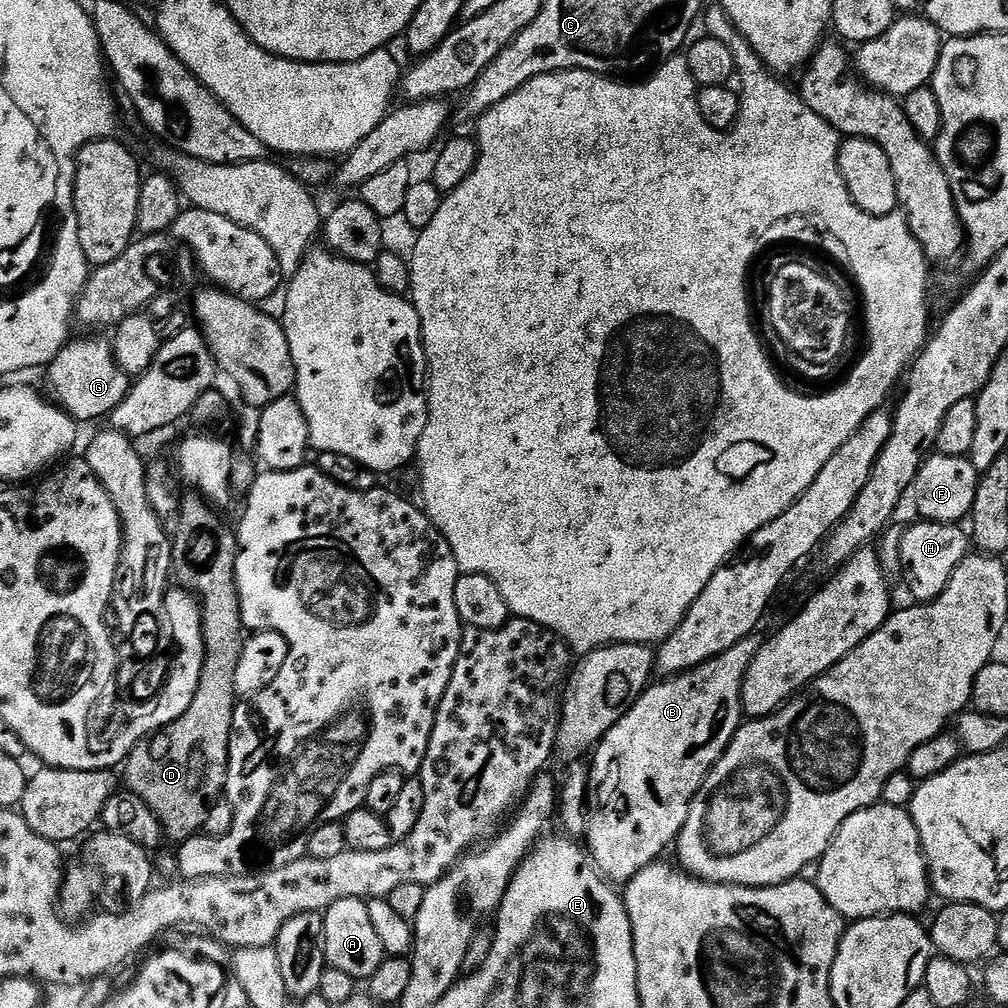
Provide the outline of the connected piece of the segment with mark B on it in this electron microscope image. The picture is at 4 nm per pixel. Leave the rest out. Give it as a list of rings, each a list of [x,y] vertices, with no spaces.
[[[756,634],[747,636],[702,666],[680,676],[661,679],[661,684],[653,683],[645,688],[638,702],[634,702],[628,713],[610,726],[608,733],[596,745],[596,757],[590,763],[590,780],[596,801],[593,804],[591,801],[586,816],[586,852],[605,881],[613,885],[627,885],[646,866],[657,863],[667,848],[669,851],[675,845],[690,814],[692,799],[740,729],[742,686],[750,662],[754,662],[762,643],[761,637],[758,637]]]

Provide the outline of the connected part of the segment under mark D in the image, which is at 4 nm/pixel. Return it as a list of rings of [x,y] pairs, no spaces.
[[[188,494],[180,501],[180,517],[174,529],[172,541],[172,570],[174,580],[179,587],[185,588],[200,601],[202,614],[202,634],[205,638],[205,662],[202,664],[202,676],[199,679],[197,694],[190,708],[173,724],[166,725],[160,731],[141,738],[128,753],[128,759],[122,764],[122,780],[127,791],[133,792],[154,814],[164,827],[164,835],[169,841],[183,842],[204,832],[206,818],[210,810],[225,795],[224,787],[228,781],[228,755],[232,741],[232,723],[238,711],[238,697],[234,686],[234,677],[238,675],[238,662],[242,659],[242,646],[246,639],[246,629],[242,622],[242,606],[236,585],[236,554],[238,536],[224,525],[217,509],[200,494]]]

